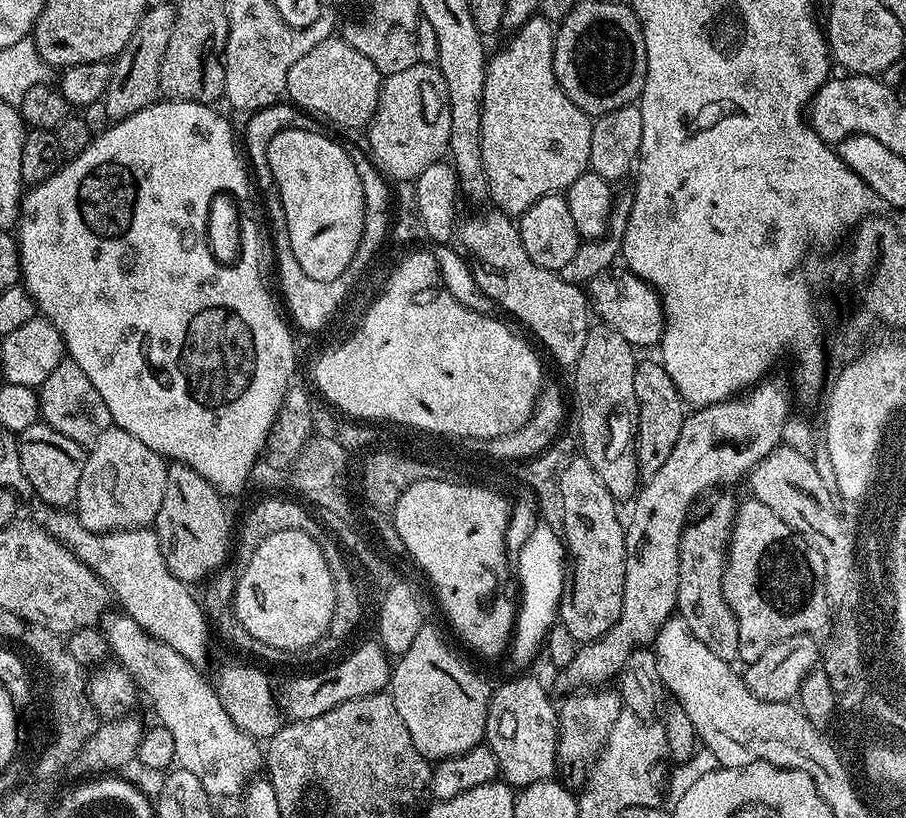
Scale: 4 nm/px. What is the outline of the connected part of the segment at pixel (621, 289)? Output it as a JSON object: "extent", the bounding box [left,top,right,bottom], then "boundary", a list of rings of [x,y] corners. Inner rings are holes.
{"extent":[588,268,664,348],"boundary":[[[627,268],[611,269],[588,285],[589,303],[603,323],[618,330],[634,348],[657,345],[664,332],[664,308],[654,287]]]}

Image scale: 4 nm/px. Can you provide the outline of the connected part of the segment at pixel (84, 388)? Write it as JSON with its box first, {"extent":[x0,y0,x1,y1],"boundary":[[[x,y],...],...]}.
{"extent":[39,358,113,446],"boundary":[[[66,358],[54,370],[50,370],[50,378],[39,386],[40,420],[50,425],[58,434],[66,434],[66,438],[74,438],[74,442],[90,446],[102,434],[102,430],[113,427],[110,410],[106,410],[106,402],[102,402],[102,394],[94,390],[94,382],[86,378],[82,366],[78,366],[71,358]]]}

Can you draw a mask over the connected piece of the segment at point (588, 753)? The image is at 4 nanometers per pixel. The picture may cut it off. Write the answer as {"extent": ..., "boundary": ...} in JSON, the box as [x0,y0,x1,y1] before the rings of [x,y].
{"extent":[556,690,622,790],"boundary":[[[580,690],[558,708],[560,718],[560,737],[556,743],[556,763],[558,776],[569,789],[580,790],[584,787],[589,772],[592,771],[600,751],[604,749],[606,738],[614,726],[614,718],[622,711],[621,698],[615,691]]]}

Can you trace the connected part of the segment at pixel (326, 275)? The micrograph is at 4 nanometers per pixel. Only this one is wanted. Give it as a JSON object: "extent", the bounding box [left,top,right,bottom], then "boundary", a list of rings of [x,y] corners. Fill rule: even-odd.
{"extent":[268,128,364,282],"boundary":[[[287,128],[270,142],[268,151],[270,170],[282,198],[282,210],[286,210],[286,230],[290,238],[290,250],[298,258],[298,266],[310,278],[318,282],[337,280],[342,273],[349,271],[352,261],[357,259],[360,239],[364,233],[364,199],[360,171],[354,166],[352,153],[336,140],[323,136],[319,130]]]}

